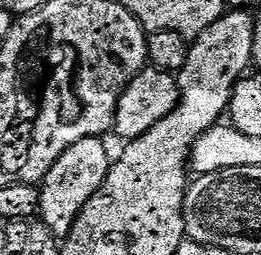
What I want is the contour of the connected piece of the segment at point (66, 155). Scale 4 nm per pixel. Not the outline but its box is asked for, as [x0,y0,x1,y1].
[39,136,111,238]

